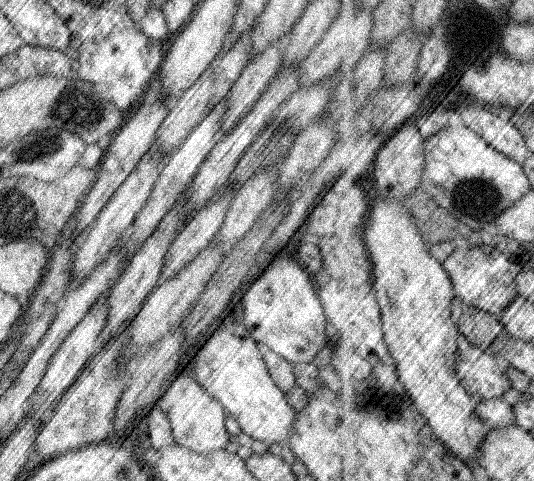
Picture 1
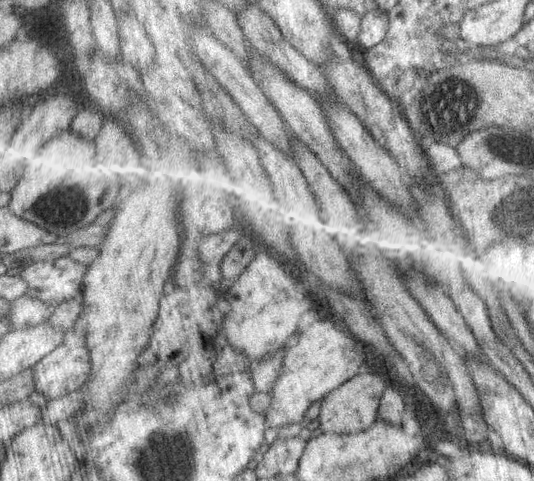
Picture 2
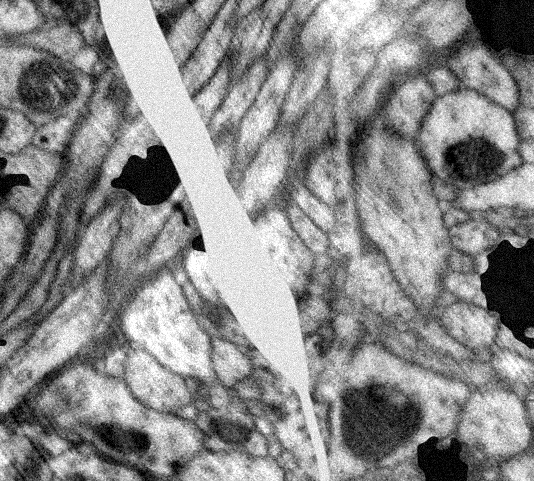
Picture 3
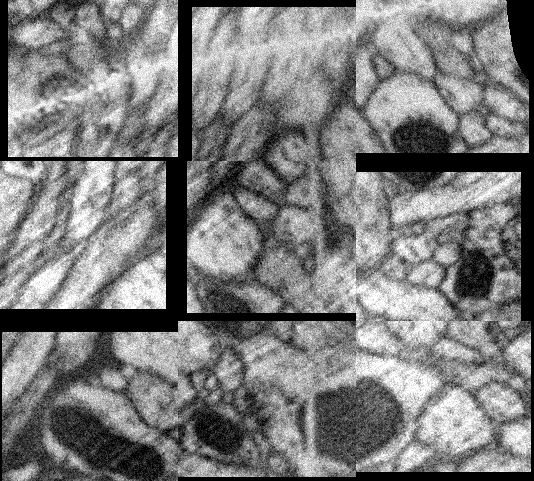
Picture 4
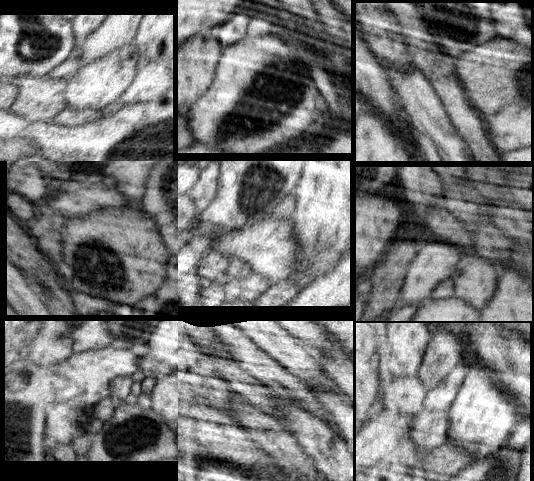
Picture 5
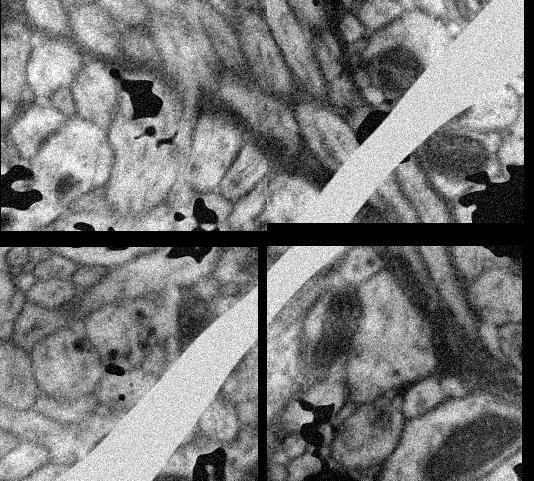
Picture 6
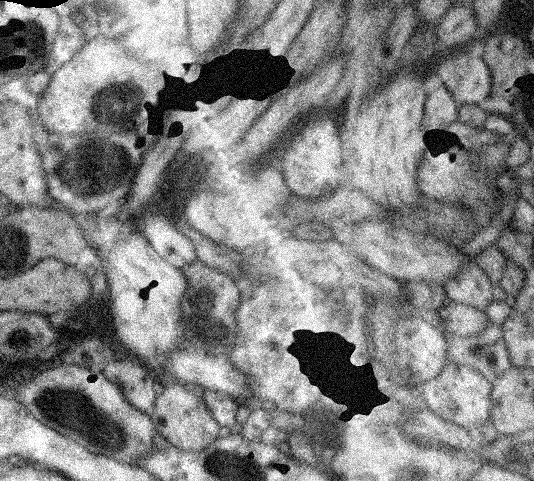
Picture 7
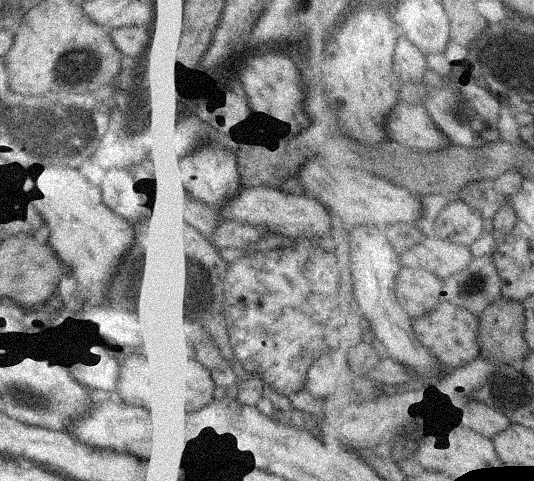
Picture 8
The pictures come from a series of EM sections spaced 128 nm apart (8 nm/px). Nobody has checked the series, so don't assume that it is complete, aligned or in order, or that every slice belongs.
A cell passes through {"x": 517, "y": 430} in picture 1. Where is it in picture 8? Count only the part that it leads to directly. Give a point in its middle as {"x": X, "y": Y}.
{"x": 469, "y": 456}

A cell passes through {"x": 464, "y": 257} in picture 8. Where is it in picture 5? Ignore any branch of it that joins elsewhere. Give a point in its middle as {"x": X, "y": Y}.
{"x": 86, "y": 20}

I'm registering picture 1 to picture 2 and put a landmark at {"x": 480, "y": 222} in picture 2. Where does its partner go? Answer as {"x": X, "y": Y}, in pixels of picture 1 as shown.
{"x": 53, "y": 223}

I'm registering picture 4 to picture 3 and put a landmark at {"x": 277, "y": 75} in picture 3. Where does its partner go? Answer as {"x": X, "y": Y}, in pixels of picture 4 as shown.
{"x": 233, "y": 102}

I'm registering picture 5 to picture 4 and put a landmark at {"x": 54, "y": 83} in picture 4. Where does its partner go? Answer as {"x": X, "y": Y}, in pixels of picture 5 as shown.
{"x": 111, "y": 254}

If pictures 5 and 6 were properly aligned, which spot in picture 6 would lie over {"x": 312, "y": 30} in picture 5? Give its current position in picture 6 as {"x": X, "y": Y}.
{"x": 503, "y": 393}

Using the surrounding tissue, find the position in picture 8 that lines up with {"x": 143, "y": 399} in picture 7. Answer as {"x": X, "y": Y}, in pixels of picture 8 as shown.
{"x": 99, "y": 370}

